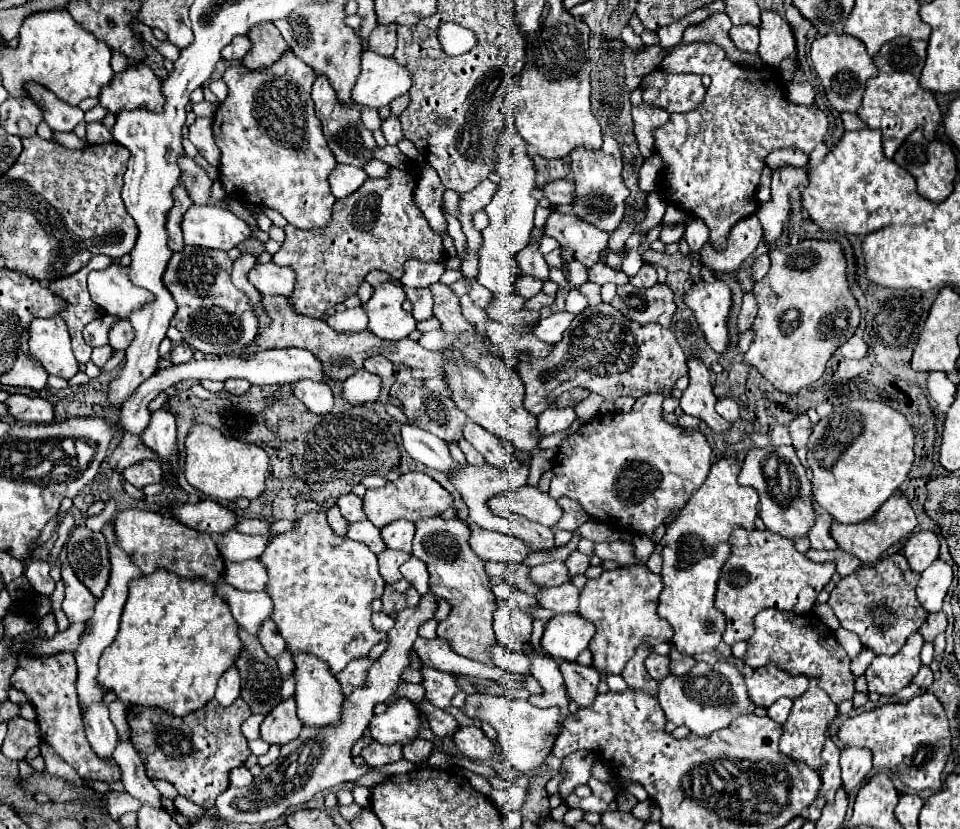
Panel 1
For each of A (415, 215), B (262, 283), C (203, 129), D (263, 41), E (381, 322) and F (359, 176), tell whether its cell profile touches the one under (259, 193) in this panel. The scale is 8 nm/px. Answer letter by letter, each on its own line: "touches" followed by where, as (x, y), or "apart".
A: touches (320, 226)
B: apart
C: touches (215, 143)
D: touches (264, 68)
E: apart
F: touches (329, 183)

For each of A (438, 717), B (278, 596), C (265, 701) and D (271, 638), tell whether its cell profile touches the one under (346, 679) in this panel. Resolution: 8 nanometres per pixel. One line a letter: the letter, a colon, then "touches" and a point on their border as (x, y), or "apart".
A: apart
B: touches (350, 662)
C: apart
D: apart

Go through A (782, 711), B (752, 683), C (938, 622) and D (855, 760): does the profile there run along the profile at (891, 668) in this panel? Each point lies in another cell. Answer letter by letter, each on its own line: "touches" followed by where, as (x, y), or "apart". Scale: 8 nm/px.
A: apart
B: apart
C: touches (921, 636)
D: apart

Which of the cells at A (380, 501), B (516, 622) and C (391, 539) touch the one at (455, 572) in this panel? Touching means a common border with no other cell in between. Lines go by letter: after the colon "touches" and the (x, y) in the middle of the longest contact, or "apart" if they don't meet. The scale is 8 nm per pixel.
A: touches (428, 518)
B: touches (492, 621)
C: touches (413, 538)

